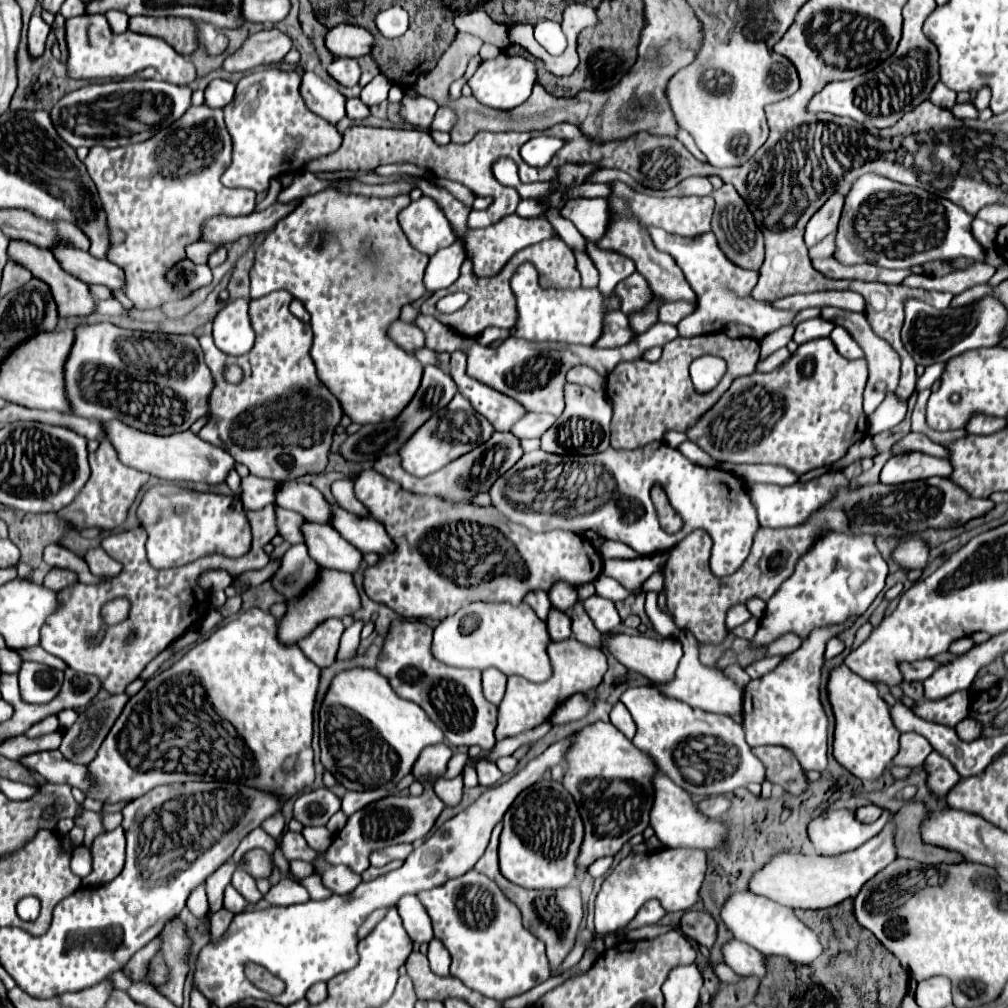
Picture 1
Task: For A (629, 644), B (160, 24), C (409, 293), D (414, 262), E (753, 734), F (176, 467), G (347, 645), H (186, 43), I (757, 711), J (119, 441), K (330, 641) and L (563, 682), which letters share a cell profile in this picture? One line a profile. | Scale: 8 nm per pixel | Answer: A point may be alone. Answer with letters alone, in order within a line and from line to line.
A
B H
C D
E I
F J
G
K
L

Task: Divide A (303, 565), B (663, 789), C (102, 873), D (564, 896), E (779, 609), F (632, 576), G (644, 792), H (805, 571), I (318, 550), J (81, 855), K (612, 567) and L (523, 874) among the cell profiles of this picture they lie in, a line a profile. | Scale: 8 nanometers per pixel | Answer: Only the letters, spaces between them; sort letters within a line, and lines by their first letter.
A
B
C
D
E H
F K
G
I
J
L

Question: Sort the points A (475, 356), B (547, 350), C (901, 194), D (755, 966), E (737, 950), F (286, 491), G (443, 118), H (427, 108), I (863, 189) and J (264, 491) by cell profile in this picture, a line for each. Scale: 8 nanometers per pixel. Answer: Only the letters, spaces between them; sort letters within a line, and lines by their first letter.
A B
C I
D E
F
G
H
J

